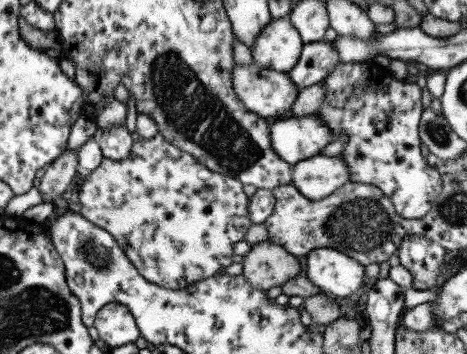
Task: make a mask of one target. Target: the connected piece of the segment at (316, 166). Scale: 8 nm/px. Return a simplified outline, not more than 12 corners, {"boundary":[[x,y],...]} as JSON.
{"boundary":[[317,154],[293,165],[291,184],[309,199],[349,182],[343,156]]}

